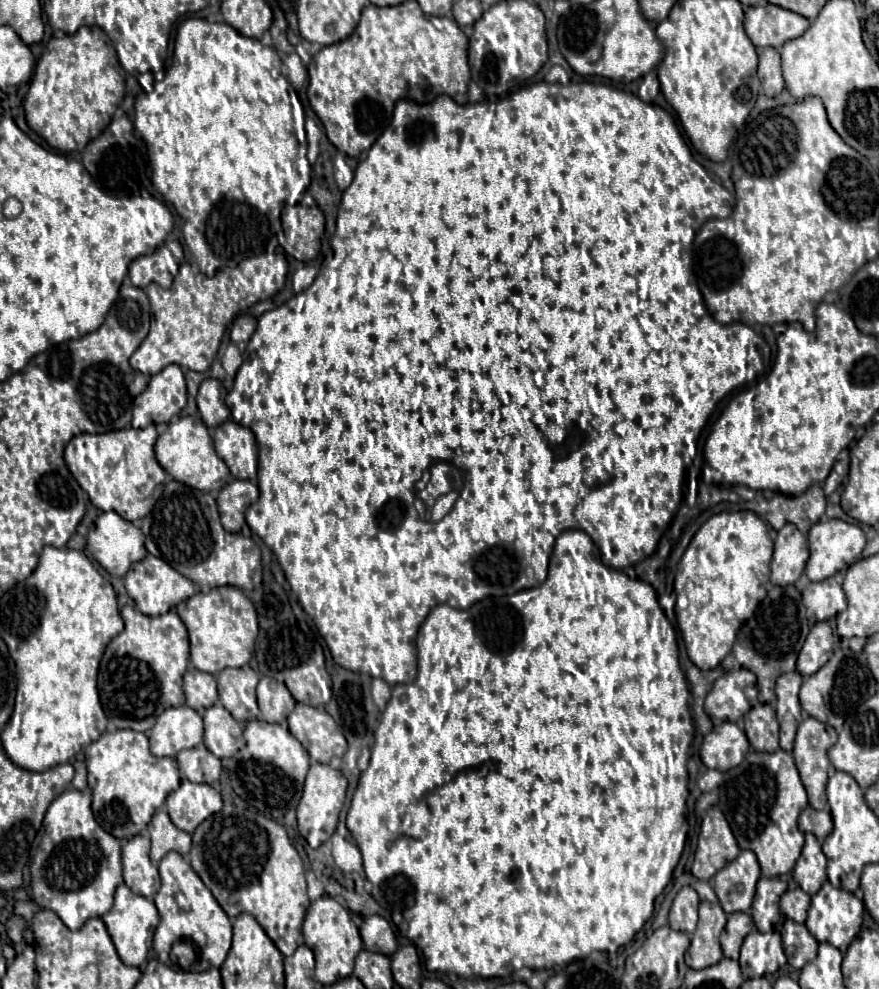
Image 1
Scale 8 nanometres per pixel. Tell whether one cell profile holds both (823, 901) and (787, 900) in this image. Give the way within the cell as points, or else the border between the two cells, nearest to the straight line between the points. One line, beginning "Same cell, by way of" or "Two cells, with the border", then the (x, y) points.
Two cells, with the border (805, 924), (805, 921), (807, 920), (807, 911), (809, 910), (811, 904), (811, 896)

